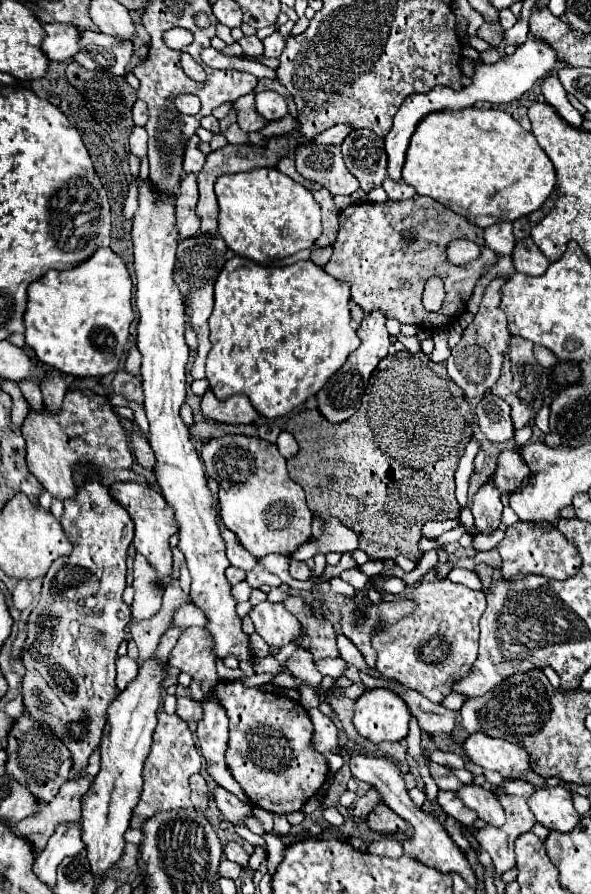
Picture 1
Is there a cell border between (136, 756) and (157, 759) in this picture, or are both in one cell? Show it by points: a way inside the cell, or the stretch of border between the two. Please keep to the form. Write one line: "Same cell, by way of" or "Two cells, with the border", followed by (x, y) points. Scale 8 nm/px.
Two cells, with the border (133, 811), (138, 805), (143, 788), (142, 774), (146, 758), (148, 758), (153, 744), (154, 730), (157, 726), (157, 711), (162, 708)

